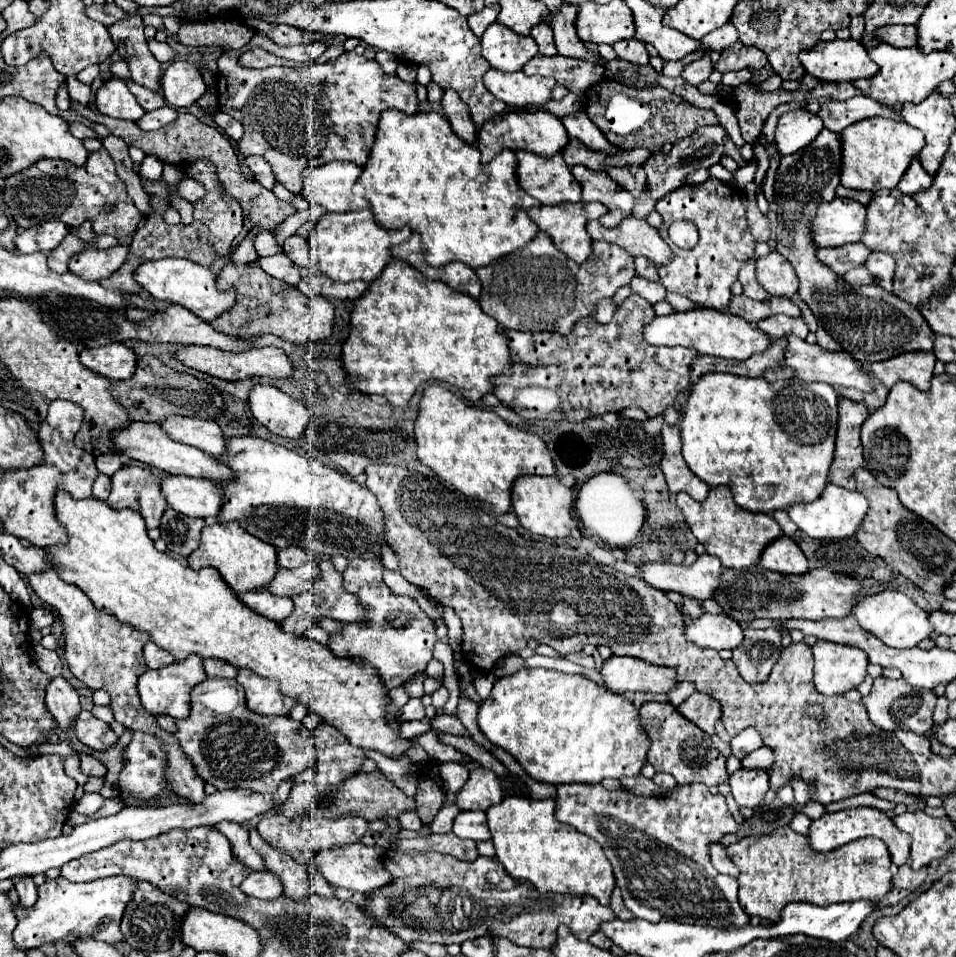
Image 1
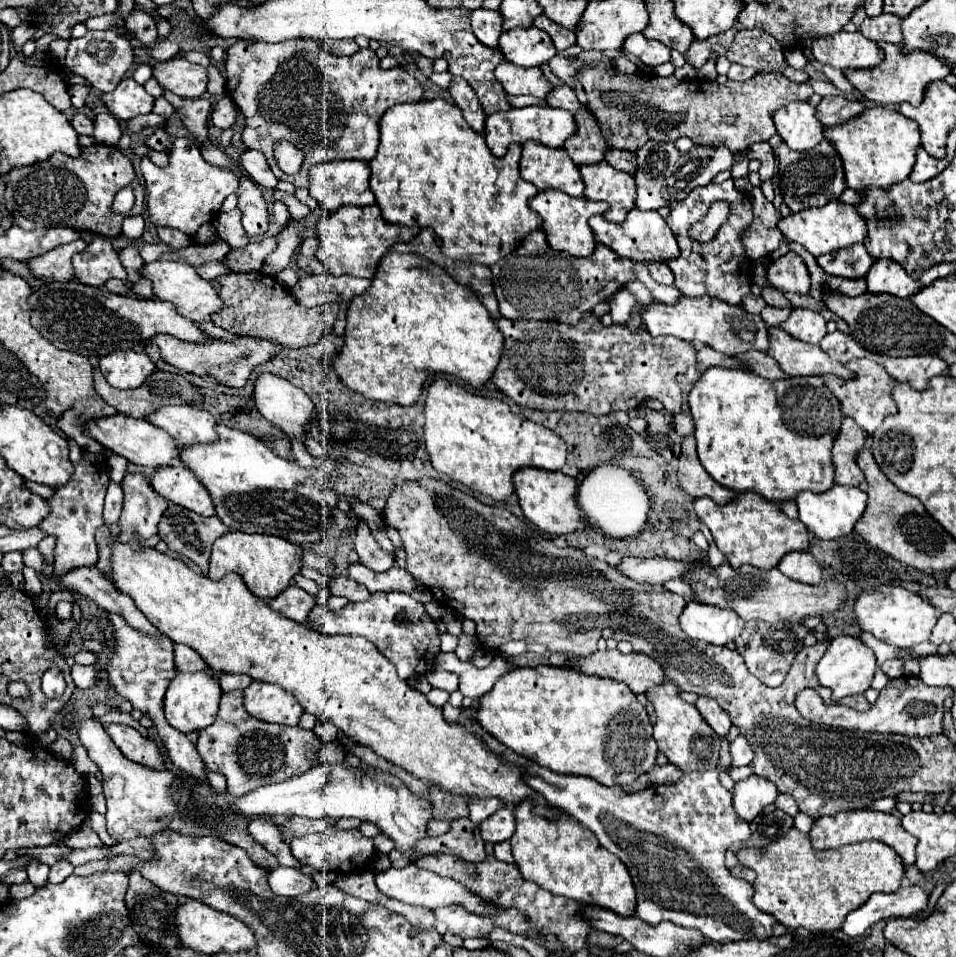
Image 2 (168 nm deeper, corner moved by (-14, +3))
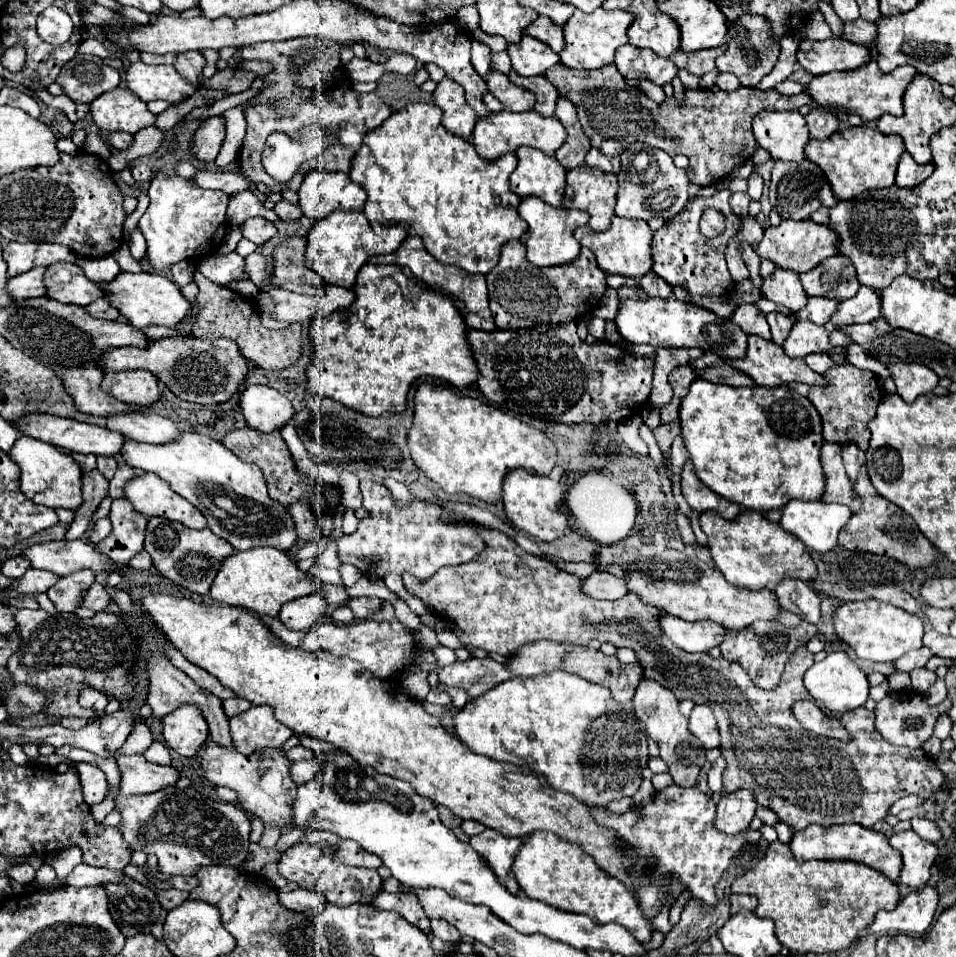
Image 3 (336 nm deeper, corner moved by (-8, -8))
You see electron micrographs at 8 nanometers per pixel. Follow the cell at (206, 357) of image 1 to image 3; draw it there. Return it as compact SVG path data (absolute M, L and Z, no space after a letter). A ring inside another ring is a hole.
M164 337L150 341L144 349L138 347L120 347L108 349L100 357L100 367L104 371L130 371L130 369L146 369L158 381L162 381L178 399L200 403L200 405L216 405L228 401L238 385L246 381L250 371L248 361L240 357L236 345L230 339L196 339L196 337Z

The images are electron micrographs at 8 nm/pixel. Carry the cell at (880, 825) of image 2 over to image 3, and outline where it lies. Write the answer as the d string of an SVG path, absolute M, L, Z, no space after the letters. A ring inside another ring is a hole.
M852 823L830 825L830 827L808 825L806 829L794 833L788 847L790 847L792 855L796 857L796 861L800 861L800 863L810 861L810 859L818 859L818 861L856 861L856 863L862 863L862 865L868 865L868 867L880 871L882 875L886 875L894 883L896 883L896 877L900 875L900 853L896 853L896 849L892 849L888 845L886 835L880 833L880 831L874 831L874 829L864 829L860 825L852 825Z

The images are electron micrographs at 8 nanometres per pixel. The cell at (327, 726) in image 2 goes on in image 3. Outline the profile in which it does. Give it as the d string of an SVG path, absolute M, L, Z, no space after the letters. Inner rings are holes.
M296 745L296 747L288 749L288 751L284 751L284 757L288 757L290 761L302 761L302 759L310 759L312 751L302 747L302 745Z

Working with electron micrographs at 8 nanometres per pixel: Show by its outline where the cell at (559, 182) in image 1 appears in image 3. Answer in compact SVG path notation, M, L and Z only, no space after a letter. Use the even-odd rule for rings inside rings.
M532 147L516 151L518 167L510 175L510 189L518 197L538 197L552 207L560 207L566 185L566 169L550 155Z

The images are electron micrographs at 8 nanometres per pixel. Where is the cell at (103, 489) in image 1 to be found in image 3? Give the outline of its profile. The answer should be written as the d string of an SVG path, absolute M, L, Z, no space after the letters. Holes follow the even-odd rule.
M104 517L104 519L98 519L98 521L94 523L94 527L90 529L90 533L88 533L88 541L96 545L96 543L102 541L108 533L110 533L110 523L108 523L108 519L106 519L106 517Z

